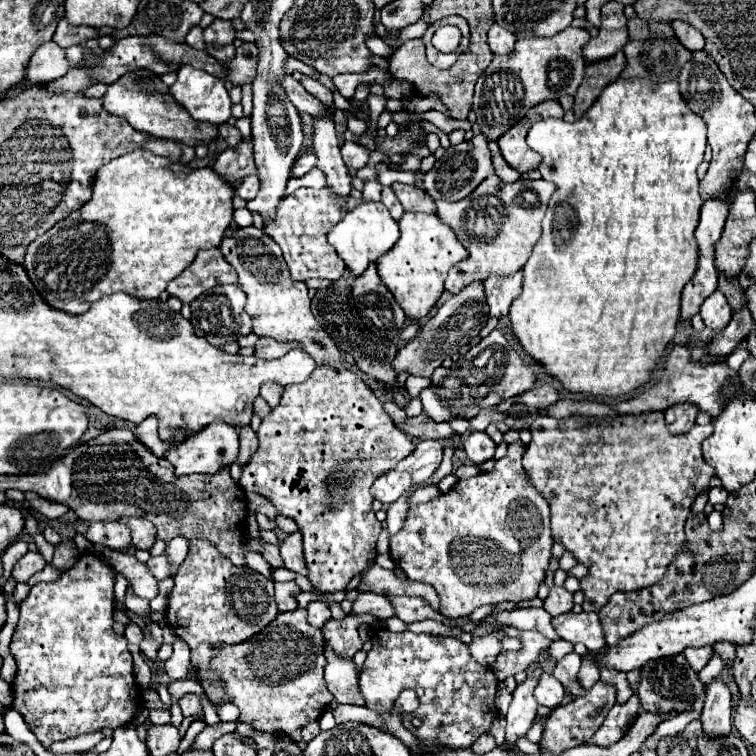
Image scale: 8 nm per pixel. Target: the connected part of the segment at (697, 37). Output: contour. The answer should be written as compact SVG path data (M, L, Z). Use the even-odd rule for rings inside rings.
M675 20L675 22L671 24L671 28L673 28L677 40L679 40L689 52L703 50L703 46L705 46L705 38L703 38L703 34L701 34L699 30L695 30L691 24L685 24L685 22Z

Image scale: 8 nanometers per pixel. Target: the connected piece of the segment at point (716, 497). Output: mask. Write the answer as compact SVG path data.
M714 487L707 493L708 502L712 505L725 504L728 498L729 492L727 492L723 487Z

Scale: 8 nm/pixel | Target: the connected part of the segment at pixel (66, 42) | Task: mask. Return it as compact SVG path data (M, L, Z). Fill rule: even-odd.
M63 18L63 20L59 20L57 32L53 36L53 42L57 42L61 48L69 48L73 44L85 44L87 40L99 38L99 36L101 34L95 28L89 28L89 26L71 26Z

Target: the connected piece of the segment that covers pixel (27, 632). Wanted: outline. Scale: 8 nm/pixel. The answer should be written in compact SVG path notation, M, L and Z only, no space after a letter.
M83 554L59 580L35 584L27 600L21 604L21 616L9 646L9 652L17 662L17 674L11 682L11 708L23 716L43 748L103 728L115 730L125 726L143 706L133 676L133 658L127 650L127 640L113 632L113 602L113 568L95 554Z

